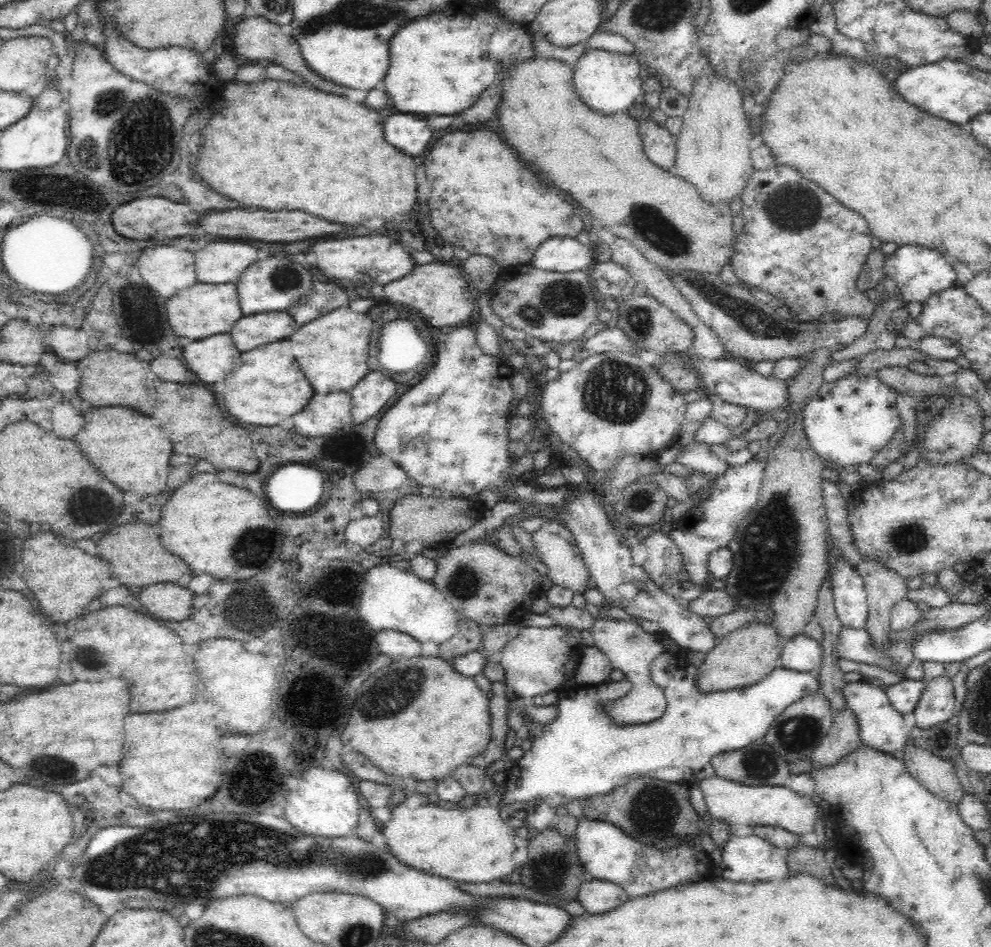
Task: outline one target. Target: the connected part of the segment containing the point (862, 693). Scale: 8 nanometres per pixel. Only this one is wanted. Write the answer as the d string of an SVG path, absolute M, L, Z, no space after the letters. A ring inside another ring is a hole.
M847 682L843 686L843 695L846 704L858 717L858 733L860 746L872 747L882 753L891 753L903 748L911 742L913 728L906 725L903 714L900 714L889 701L884 687L877 686L873 682Z

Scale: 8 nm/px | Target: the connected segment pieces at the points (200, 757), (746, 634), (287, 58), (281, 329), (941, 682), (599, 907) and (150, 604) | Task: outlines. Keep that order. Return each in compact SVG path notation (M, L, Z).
M192 702L166 712L128 714L124 720L124 728L126 728L126 742L130 744L130 748L124 752L120 760L120 772L124 780L122 790L134 796L142 806L150 806L154 810L186 810L214 796L214 792L222 782L216 746L218 738L224 734L220 734L220 728L214 726L214 720L208 714L210 712L202 702Z
M752 621L742 628L718 637L714 648L705 653L704 661L698 666L696 687L704 693L709 693L753 685L766 678L767 674L780 665L783 645L783 638L778 635L774 625L762 621Z
M250 13L244 21L234 25L236 33L236 54L240 54L240 56L245 57L247 60L252 59L254 62L260 59L264 60L264 58L273 60L274 63L283 66L286 70L290 70L290 72L294 72L294 74L298 76L302 76L308 85L322 92L331 93L332 95L341 95L348 90L348 87L344 85L326 81L324 77L316 75L314 70L306 65L306 61L304 61L304 57L302 57L301 51L299 50L299 45L293 41L291 36L289 37L282 34L278 24Z
M286 311L258 313L239 318L232 327L230 336L240 352L288 339L298 330L298 324Z
M946 673L925 683L920 700L914 708L916 727L925 729L945 721L953 721L956 713L956 696L952 679Z
M590 878L584 881L578 891L578 902L582 904L585 914L604 914L629 899L628 894L617 884Z
M173 582L146 586L140 594L136 595L150 614L164 620L186 620L195 610L192 605L195 594L187 587L178 586Z

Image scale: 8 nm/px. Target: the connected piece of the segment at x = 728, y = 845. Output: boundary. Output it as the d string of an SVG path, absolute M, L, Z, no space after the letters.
M732 833L722 846L721 855L721 878L729 881L750 883L781 881L789 875L786 862L787 851L756 835L738 836Z

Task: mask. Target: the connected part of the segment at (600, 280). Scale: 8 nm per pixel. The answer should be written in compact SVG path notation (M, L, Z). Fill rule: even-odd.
M612 260L596 261L592 264L590 274L596 280L596 292L602 298L629 298L634 286L638 284L623 266Z

